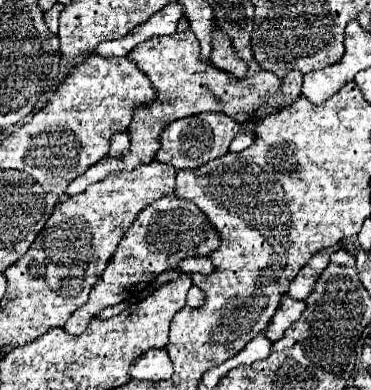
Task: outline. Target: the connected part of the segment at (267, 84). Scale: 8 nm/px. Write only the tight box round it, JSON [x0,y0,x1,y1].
[67,18,303,196]

